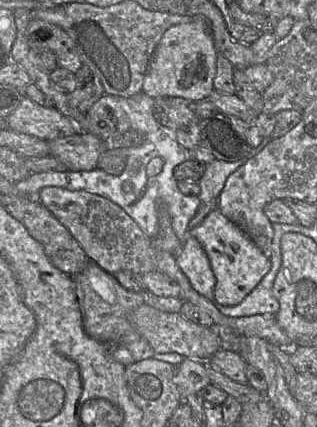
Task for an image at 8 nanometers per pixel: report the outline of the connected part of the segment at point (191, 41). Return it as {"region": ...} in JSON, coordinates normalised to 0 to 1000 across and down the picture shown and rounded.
{"region":[[[644,40],[599,42],[596,52],[527,68],[492,108],[448,201],[448,215],[470,227],[568,227],[625,239],[659,227],[675,211],[681,115],[659,49]]]}

